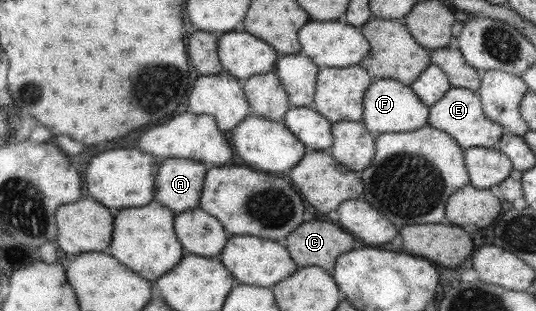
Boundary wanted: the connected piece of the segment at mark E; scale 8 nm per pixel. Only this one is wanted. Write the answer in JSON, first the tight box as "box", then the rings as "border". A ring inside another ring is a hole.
{"box":[427,87,504,149],"border":[[[451,87],[428,110],[427,124],[446,132],[462,149],[469,147],[493,148],[504,128],[487,119],[481,108],[478,94],[466,88]]]}

